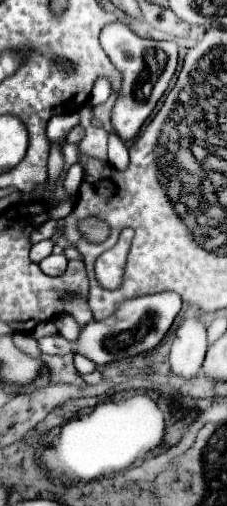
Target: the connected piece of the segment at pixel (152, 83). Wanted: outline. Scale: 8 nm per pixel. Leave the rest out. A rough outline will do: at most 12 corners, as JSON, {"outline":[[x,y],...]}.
{"outline":[[115,21],[101,47],[123,77],[111,125],[123,141],[165,93],[177,45]]}

